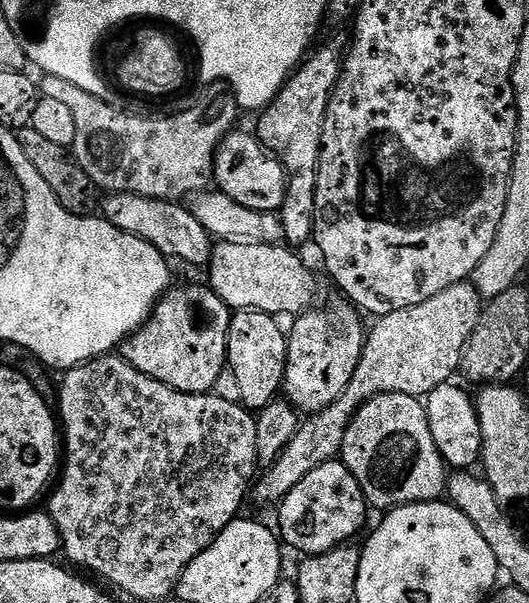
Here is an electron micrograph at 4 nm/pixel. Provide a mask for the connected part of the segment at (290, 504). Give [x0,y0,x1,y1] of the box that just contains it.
[279,459,371,555]

